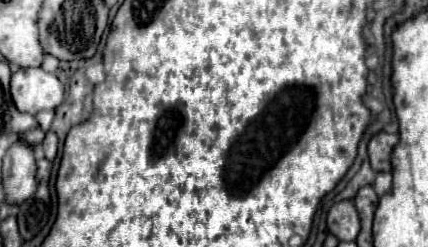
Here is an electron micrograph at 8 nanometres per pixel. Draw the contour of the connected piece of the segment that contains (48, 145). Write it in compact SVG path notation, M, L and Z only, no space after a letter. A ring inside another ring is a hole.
M50 130L46 132L46 138L42 140L42 150L44 150L44 156L48 160L54 160L56 158L56 150L58 150L58 136Z

